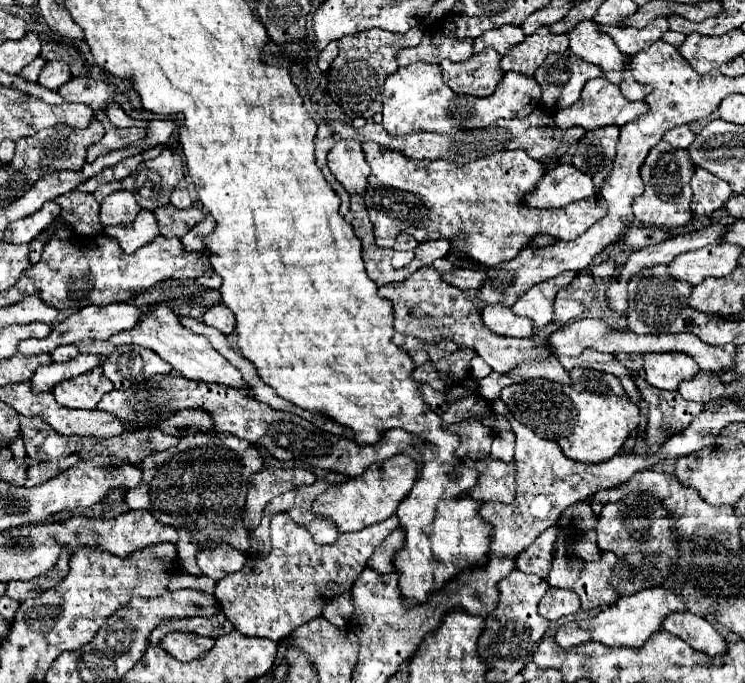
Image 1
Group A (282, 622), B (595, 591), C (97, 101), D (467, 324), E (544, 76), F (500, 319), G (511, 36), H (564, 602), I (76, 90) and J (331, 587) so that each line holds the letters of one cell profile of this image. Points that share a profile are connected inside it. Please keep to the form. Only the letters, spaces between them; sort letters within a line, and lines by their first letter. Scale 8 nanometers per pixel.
A J
B
C I
D
E
F
G
H

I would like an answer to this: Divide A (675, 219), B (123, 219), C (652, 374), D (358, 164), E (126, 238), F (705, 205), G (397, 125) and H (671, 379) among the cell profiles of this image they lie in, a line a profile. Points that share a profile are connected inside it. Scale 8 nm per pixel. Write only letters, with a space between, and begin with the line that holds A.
A
B
C H
D
E
F
G

